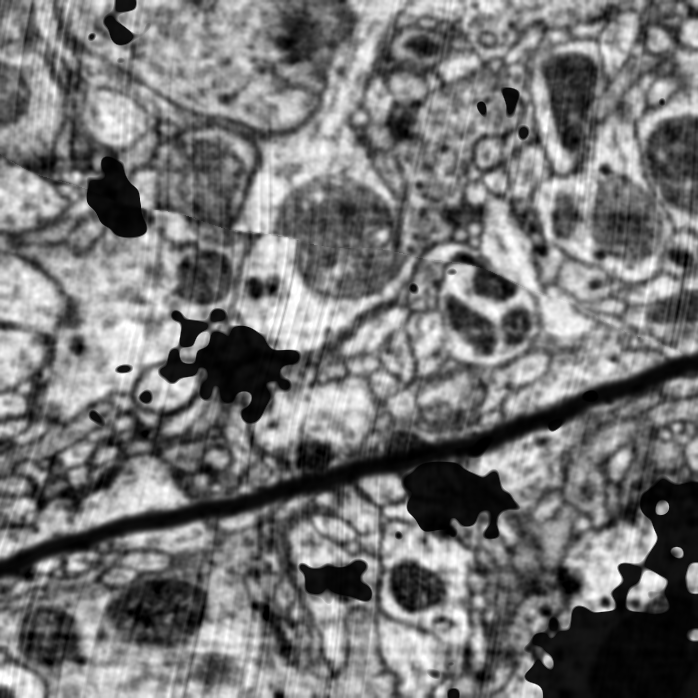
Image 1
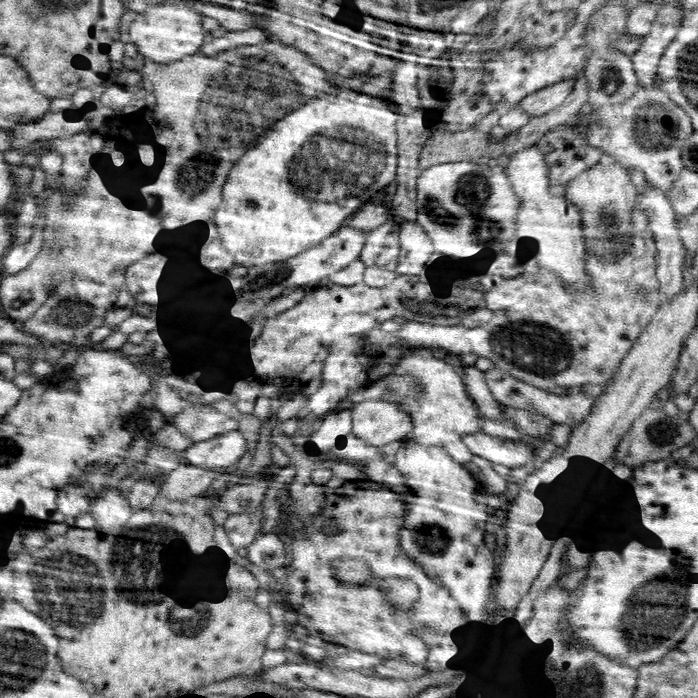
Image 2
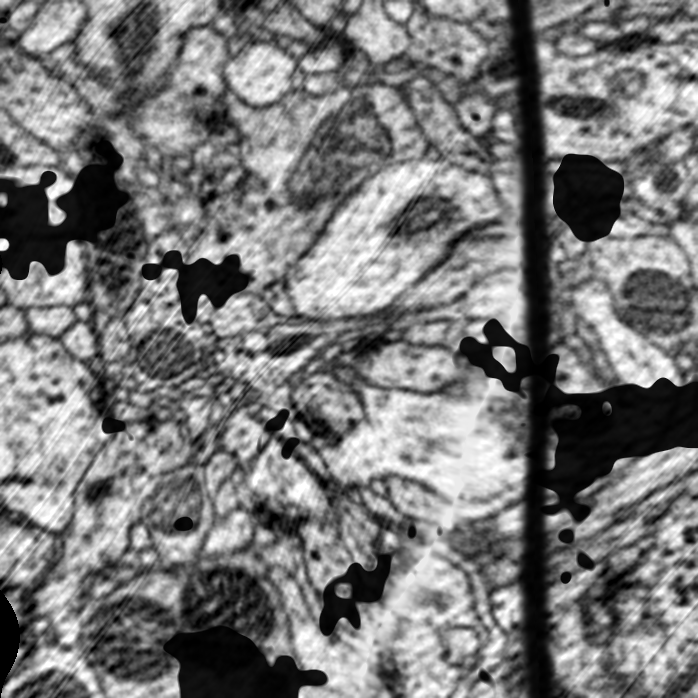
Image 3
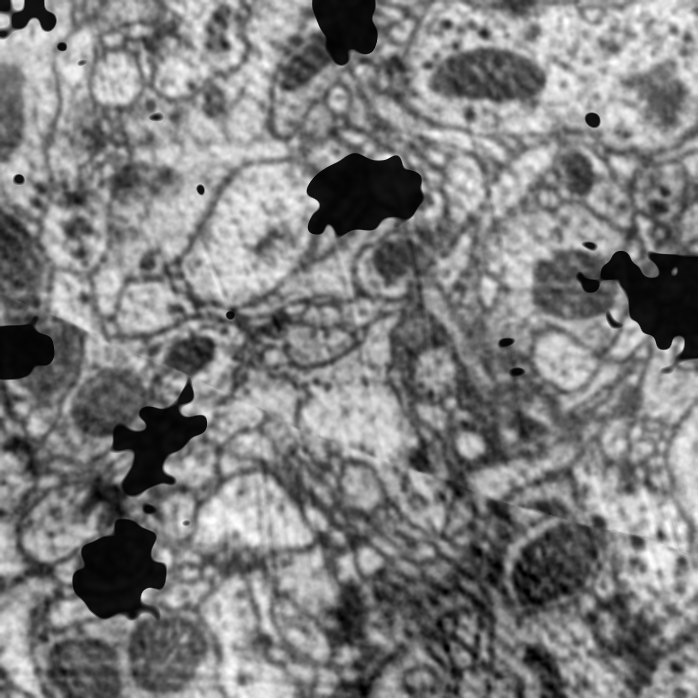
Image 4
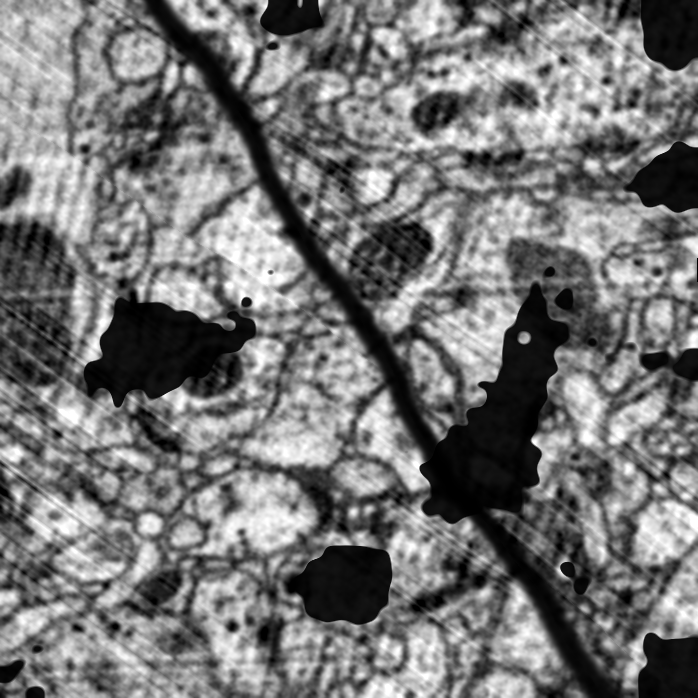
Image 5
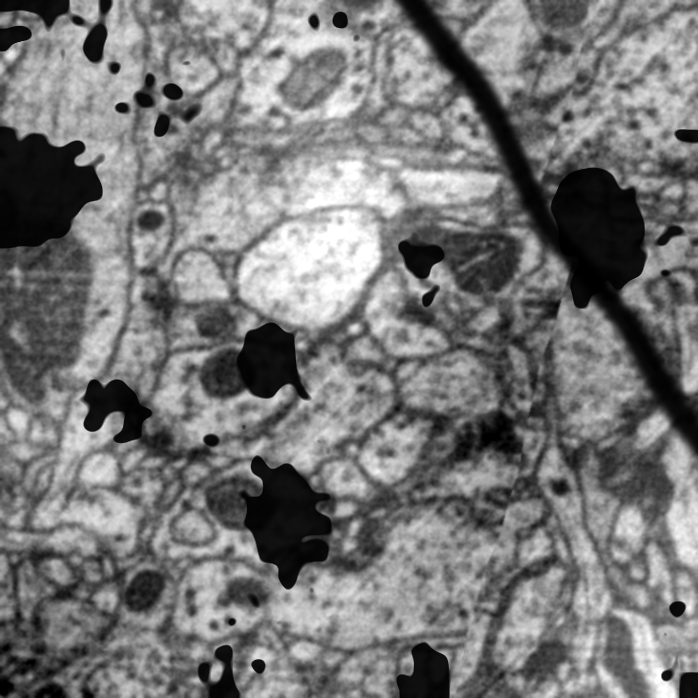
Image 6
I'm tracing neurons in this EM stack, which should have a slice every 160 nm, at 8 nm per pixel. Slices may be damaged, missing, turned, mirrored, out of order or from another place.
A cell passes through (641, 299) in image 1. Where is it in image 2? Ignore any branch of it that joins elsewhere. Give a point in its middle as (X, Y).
(690, 191)

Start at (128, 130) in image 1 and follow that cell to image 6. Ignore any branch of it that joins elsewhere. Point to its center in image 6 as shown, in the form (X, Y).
(191, 70)

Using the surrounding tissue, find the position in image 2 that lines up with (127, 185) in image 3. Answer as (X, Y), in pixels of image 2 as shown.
(37, 141)

